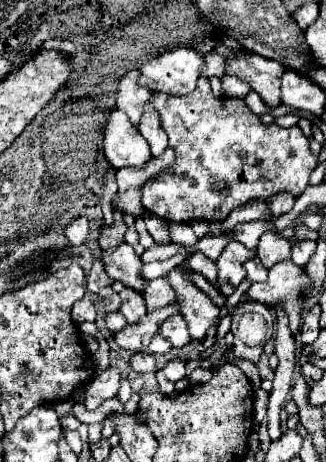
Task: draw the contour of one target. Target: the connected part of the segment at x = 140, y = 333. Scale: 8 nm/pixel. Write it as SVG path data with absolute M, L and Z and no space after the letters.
M167 305L163 309L157 309L153 313L147 313L143 319L139 319L139 323L133 325L125 325L125 329L113 333L113 339L117 341L117 345L121 349L129 349L133 353L137 351L145 351L147 345L151 343L151 339L157 335L159 331L159 323L171 315L179 313L179 309L175 305Z

